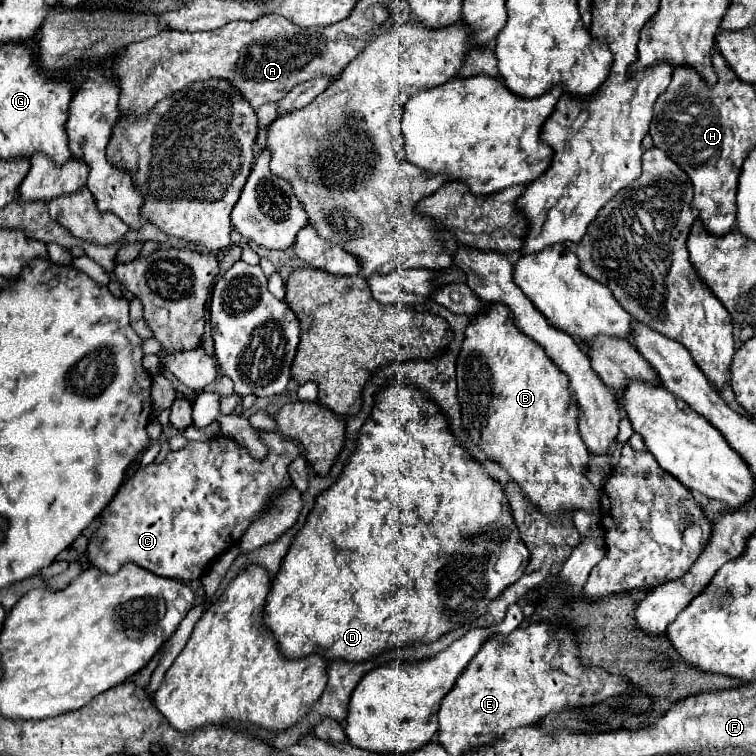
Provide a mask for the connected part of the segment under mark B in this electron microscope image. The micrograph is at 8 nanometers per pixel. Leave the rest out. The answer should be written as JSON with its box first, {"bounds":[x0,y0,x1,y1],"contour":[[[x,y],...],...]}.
{"bounds":[457,302,601,514],"contour":[[[495,302],[495,304],[487,304],[487,316],[475,316],[469,326],[465,328],[465,340],[461,344],[461,350],[459,350],[459,356],[457,356],[457,396],[459,396],[459,402],[461,402],[461,412],[463,412],[463,426],[469,434],[469,438],[477,444],[481,444],[481,450],[491,458],[495,460],[497,464],[501,464],[503,468],[507,468],[507,472],[511,474],[511,478],[519,484],[519,488],[525,492],[525,496],[545,514],[563,514],[563,512],[569,512],[569,510],[585,510],[585,512],[595,512],[597,504],[599,504],[599,494],[601,490],[591,486],[589,480],[585,478],[585,466],[589,462],[589,450],[585,448],[585,442],[579,434],[579,416],[577,416],[577,406],[575,406],[575,400],[573,400],[573,394],[569,390],[569,378],[565,372],[561,372],[553,360],[545,354],[545,350],[535,344],[535,340],[531,340],[529,336],[525,336],[523,332],[519,332],[519,328],[515,326],[515,320],[513,320],[513,314],[511,310],[501,304],[501,302]]]}

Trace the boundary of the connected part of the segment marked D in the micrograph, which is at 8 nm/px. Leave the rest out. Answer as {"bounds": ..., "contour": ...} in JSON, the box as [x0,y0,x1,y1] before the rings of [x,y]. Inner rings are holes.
{"bounds":[265,379,529,662],"contour":[[[392,379],[375,394],[375,404],[373,404],[371,416],[359,430],[357,448],[349,456],[347,464],[343,466],[339,480],[315,498],[315,506],[309,512],[305,526],[293,538],[291,548],[289,548],[287,556],[283,558],[281,570],[273,578],[271,592],[267,596],[265,624],[275,634],[283,656],[305,658],[307,654],[317,652],[317,654],[325,656],[327,660],[341,658],[341,660],[349,660],[349,662],[361,662],[361,660],[371,658],[373,654],[393,648],[393,646],[415,644],[415,642],[435,642],[445,632],[461,628],[463,624],[477,620],[481,614],[487,612],[487,606],[507,586],[511,586],[513,582],[517,582],[523,576],[527,562],[529,562],[529,550],[519,536],[519,530],[511,516],[511,506],[509,506],[507,494],[503,492],[503,488],[499,488],[499,482],[493,480],[489,476],[489,472],[481,464],[475,462],[475,458],[469,454],[469,450],[457,442],[455,434],[449,430],[449,420],[443,416],[443,412],[439,412],[439,408],[435,408],[435,404],[431,404],[431,400],[427,400],[427,396],[423,396],[423,392],[419,392],[419,388],[411,383]],[[515,542],[517,542],[517,552],[521,556],[527,556],[527,560],[523,560],[517,574],[501,576],[495,572],[495,562],[507,546],[515,548]]]}

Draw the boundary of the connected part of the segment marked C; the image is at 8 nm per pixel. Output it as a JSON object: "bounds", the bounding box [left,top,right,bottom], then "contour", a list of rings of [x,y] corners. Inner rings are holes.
{"bounds":[87,432,299,582],"contour":[[[261,432],[269,454],[265,460],[253,460],[247,450],[229,438],[213,438],[209,442],[189,442],[179,452],[169,452],[163,462],[139,468],[117,492],[113,502],[101,512],[101,526],[91,536],[87,560],[101,572],[115,574],[123,564],[133,562],[163,578],[191,582],[233,544],[237,544],[249,524],[269,504],[271,496],[291,484],[287,466],[299,456],[299,444],[285,440],[279,432]]]}

